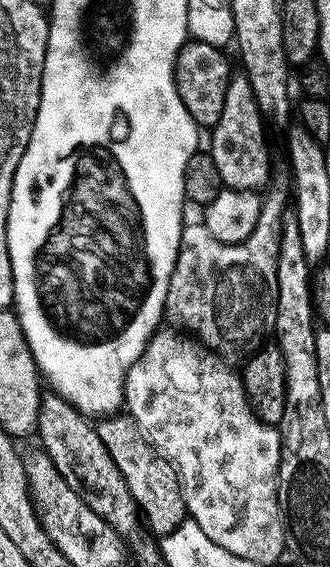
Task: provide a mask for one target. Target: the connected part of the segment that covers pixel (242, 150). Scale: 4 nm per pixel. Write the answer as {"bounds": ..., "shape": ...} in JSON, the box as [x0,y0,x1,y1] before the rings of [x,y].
{"bounds":[209,74,271,192],"shape":[[[242,74],[231,75],[228,98],[224,98],[224,114],[220,114],[220,122],[216,122],[210,132],[212,146],[209,150],[216,162],[216,170],[220,170],[223,185],[231,192],[258,192],[271,183],[270,152],[266,149],[261,118],[250,81]]]}

